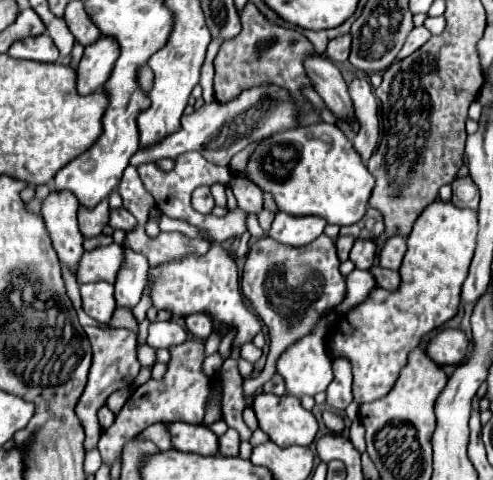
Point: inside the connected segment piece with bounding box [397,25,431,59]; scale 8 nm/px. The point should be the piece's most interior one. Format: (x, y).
(419, 36)

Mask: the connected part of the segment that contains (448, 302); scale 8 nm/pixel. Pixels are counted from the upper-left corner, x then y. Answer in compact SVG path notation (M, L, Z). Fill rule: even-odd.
M433 201L413 225L397 291L373 289L365 303L345 315L335 327L329 345L345 353L353 365L353 397L363 405L389 393L393 381L405 367L411 349L429 331L455 317L461 301L461 285L467 277L477 239L477 211L459 209L451 201Z

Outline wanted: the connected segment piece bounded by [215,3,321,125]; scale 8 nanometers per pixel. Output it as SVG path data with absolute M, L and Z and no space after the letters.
M247 3L241 11L243 31L233 39L225 41L215 57L215 97L219 103L227 103L235 99L241 91L257 87L257 85L277 85L285 89L293 101L297 101L301 113L301 125L311 125L321 121L321 117L313 111L311 101L303 95L305 87L313 87L309 75L305 73L305 57L315 53L311 41L295 29L281 27L269 23L253 3Z

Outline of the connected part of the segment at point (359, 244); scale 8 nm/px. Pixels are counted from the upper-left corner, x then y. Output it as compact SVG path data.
M355 239L355 245L351 249L349 259L355 263L357 269L369 269L375 263L377 255L377 243L371 239Z

